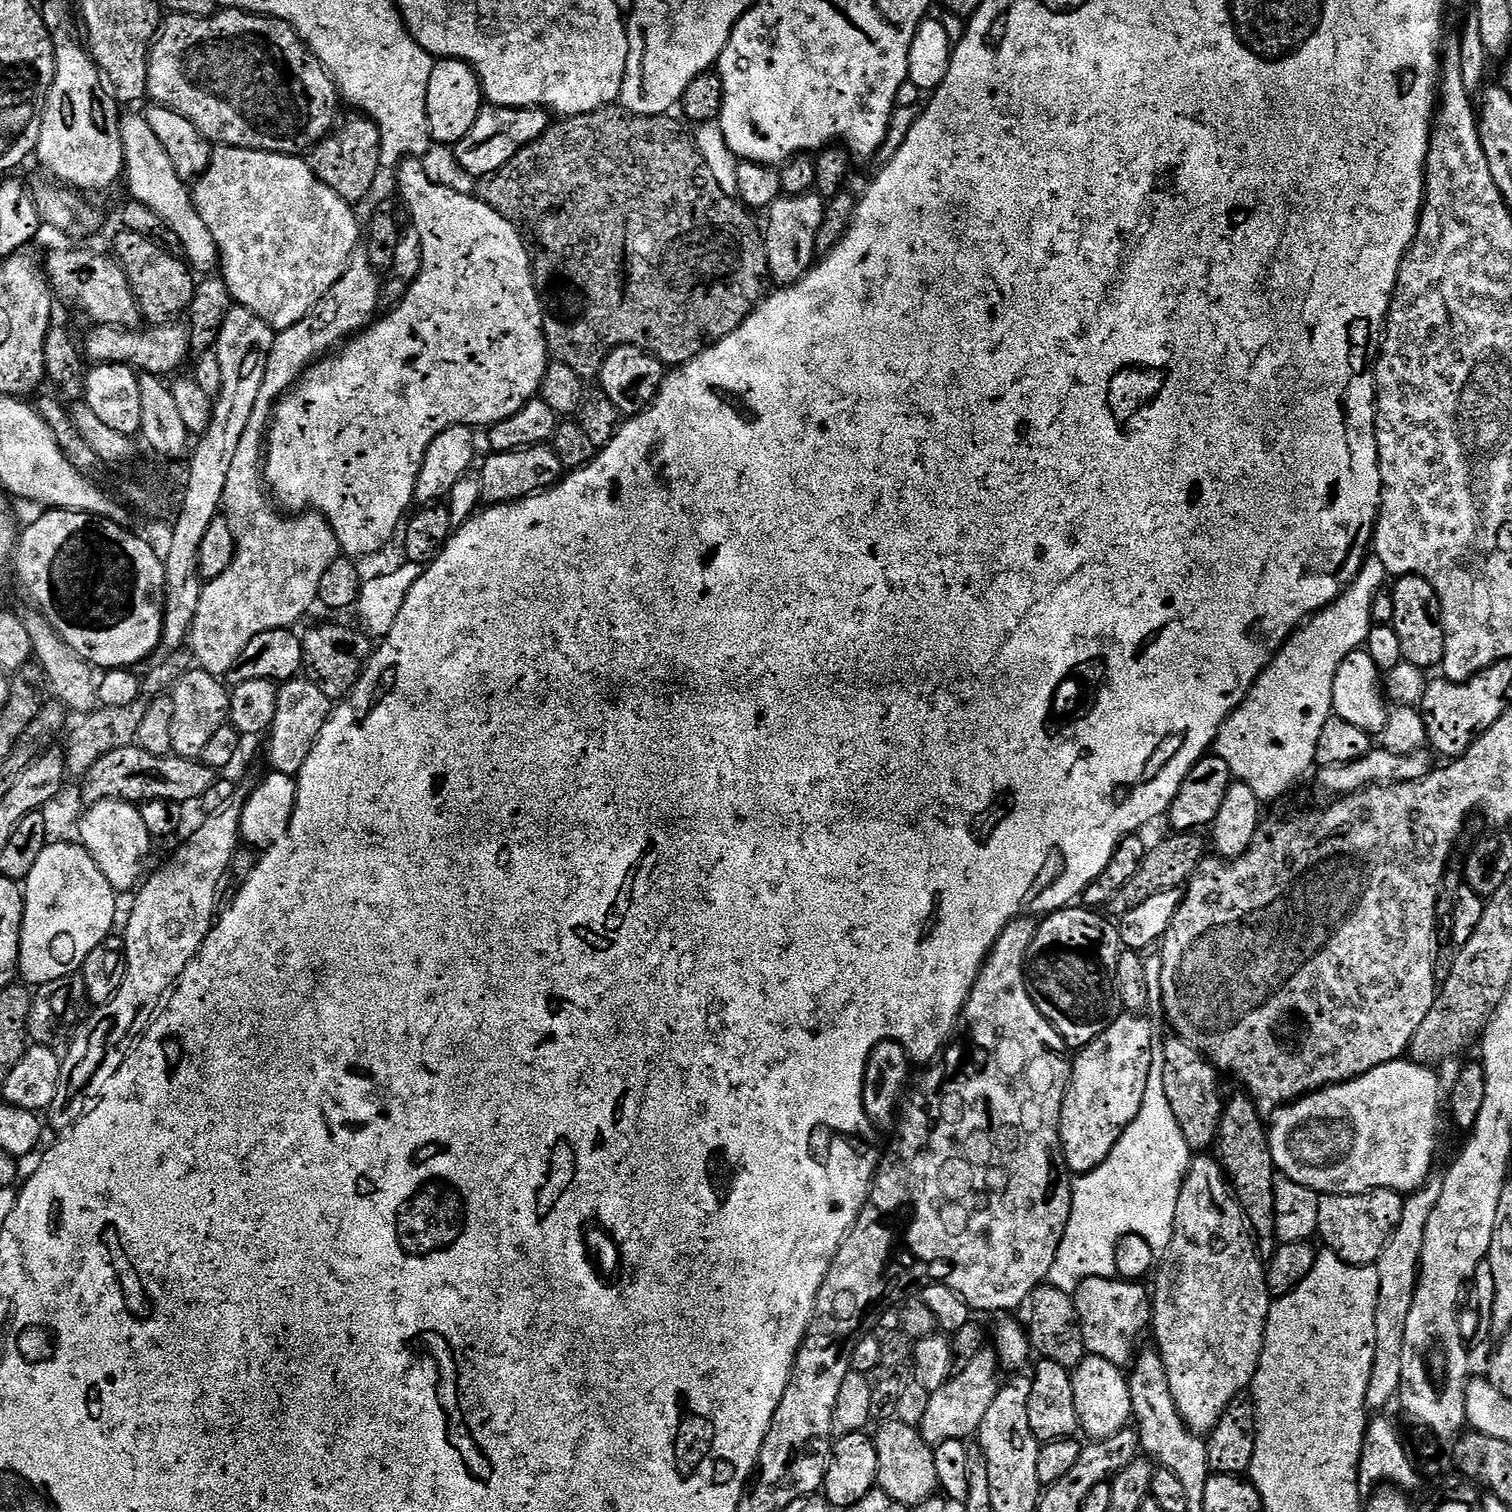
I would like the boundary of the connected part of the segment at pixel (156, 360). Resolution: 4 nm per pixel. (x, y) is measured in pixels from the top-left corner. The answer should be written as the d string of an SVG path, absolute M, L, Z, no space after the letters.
M180 322L148 326L145 329L145 332L136 332L140 330L129 330L127 327L111 324L93 327L93 332L85 338L84 344L82 340L83 355L87 359L89 356L93 365L126 364L140 374L167 377L167 372L174 371L187 356L190 356L188 329Z

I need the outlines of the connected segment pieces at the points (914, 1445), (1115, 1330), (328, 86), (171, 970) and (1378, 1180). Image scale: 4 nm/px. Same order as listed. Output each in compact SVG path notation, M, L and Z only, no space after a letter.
M893 1418L883 1421L877 1428L880 1429L874 1432L874 1443L880 1467L876 1475L879 1491L890 1494L890 1498L905 1506L918 1505L937 1495L934 1448L924 1441L919 1427Z
M1088 1276L1081 1280L1074 1293L1078 1332L1084 1337L1085 1345L1090 1346L1093 1353L1119 1366L1127 1365L1133 1359L1132 1339L1140 1328L1135 1312L1140 1300L1132 1293L1132 1288L1133 1285L1123 1278Z
M239 8L218 10L212 16L178 16L169 15L161 23L158 39L151 45L148 53L148 87L147 95L153 98L157 105L172 109L182 118L189 119L194 124L205 141L216 146L229 148L253 148L259 152L280 152L283 156L294 156L307 153L316 147L320 141L328 137L328 133L337 127L336 115L340 112L342 95L336 87L332 73L325 69L324 63L313 54L307 44L301 40L293 28L284 20L275 20L272 16L249 14Z
M229 806L209 815L208 821L153 876L151 873L135 893L136 901L122 932L127 960L124 981L111 1000L92 1010L96 1012L89 1011L71 1033L68 1053L63 1053L60 1061L58 1094L54 1094L54 1102L46 1109L47 1127L49 1124L52 1128L67 1130L80 1119L86 1108L80 1099L88 1083L103 1068L115 1070L128 1057L133 1044L157 1015L166 993L204 945L218 916L216 891L224 876L226 880L229 875L232 853L242 840L240 811L239 807Z
M1401 1058L1363 1072L1361 1076L1356 1076L1352 1080L1345 1080L1343 1084L1321 1088L1318 1092L1309 1092L1308 1095L1301 1096L1299 1100L1285 1104L1279 1112L1271 1117L1268 1128L1268 1145L1272 1163L1276 1165L1277 1173L1283 1174L1287 1179L1298 1182L1302 1186L1313 1188L1315 1192L1321 1194L1348 1196L1359 1192L1371 1192L1373 1188L1389 1188L1401 1194L1411 1194L1421 1188L1424 1181L1434 1172L1432 1163L1436 1160L1436 1135L1440 1132L1440 1087L1442 1087L1442 1081L1431 1067L1415 1063L1408 1058Z

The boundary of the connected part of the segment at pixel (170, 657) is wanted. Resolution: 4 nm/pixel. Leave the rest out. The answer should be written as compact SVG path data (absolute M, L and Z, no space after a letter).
M177 650L169 653L158 666L154 667L141 681L141 694L130 706L126 707L101 707L89 713L70 734L66 746L64 745L65 764L67 771L77 778L87 775L94 763L114 750L133 747L135 745L138 727L143 715L149 709L151 699L165 695L175 687L177 681L187 673L193 665L193 657L186 650Z

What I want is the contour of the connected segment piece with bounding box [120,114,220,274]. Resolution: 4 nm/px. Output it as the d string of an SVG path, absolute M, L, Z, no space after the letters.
M125 115L121 119L120 141L124 147L126 180L128 176L128 188L132 191L131 199L150 206L150 210L154 210L154 214L158 214L158 218L162 218L162 222L166 222L166 226L170 226L174 230L174 234L178 234L183 259L197 273L211 273L215 269L212 267L220 264L220 251L216 249L214 234L210 234L210 230L206 230L206 222L202 222L202 218L194 206L192 193L185 177L180 176L175 162L171 160L170 155L166 154L162 143L158 142L156 134L147 124L143 115Z

